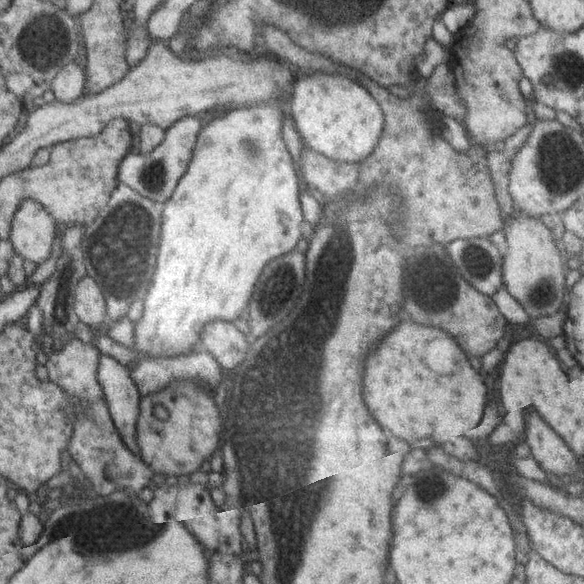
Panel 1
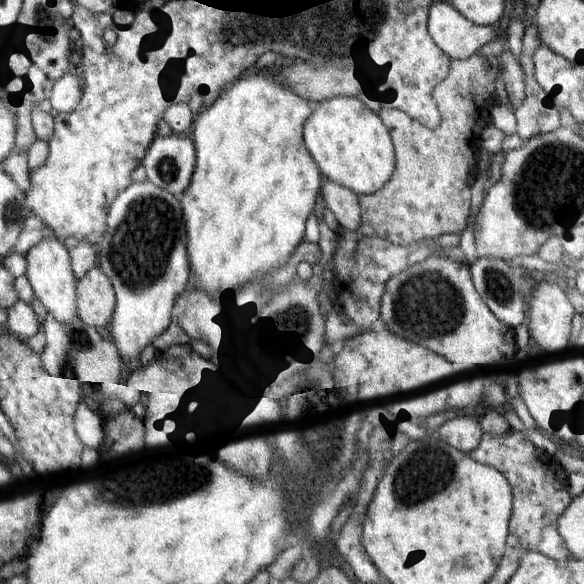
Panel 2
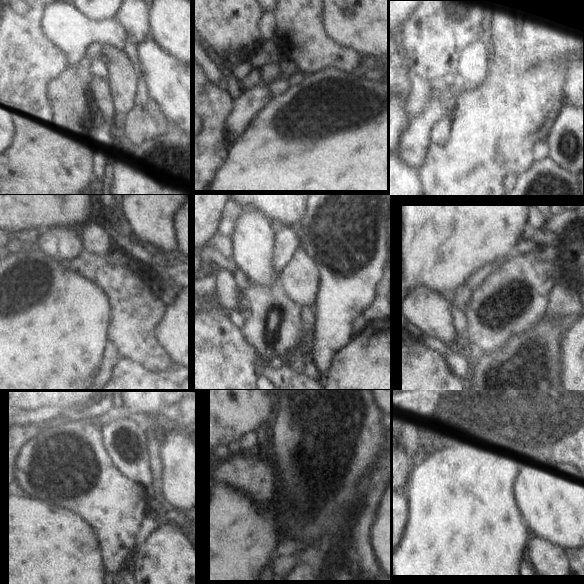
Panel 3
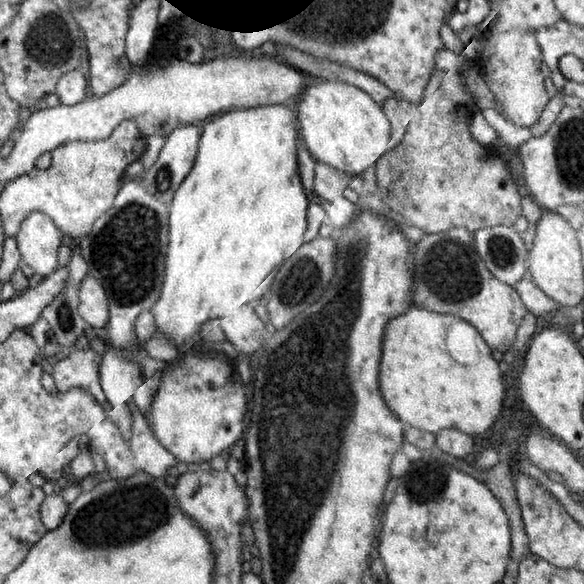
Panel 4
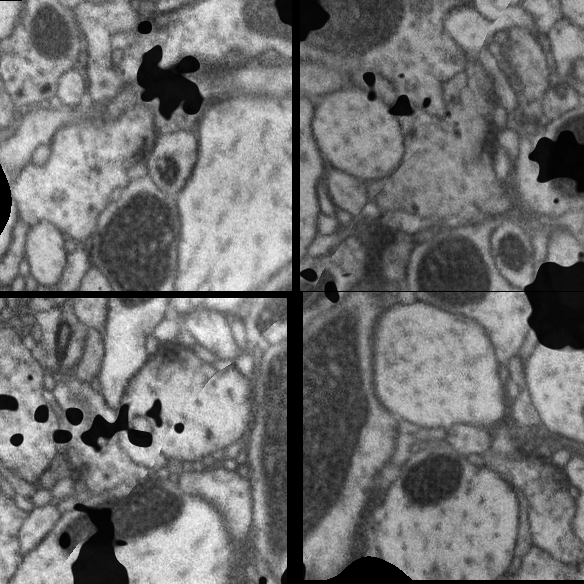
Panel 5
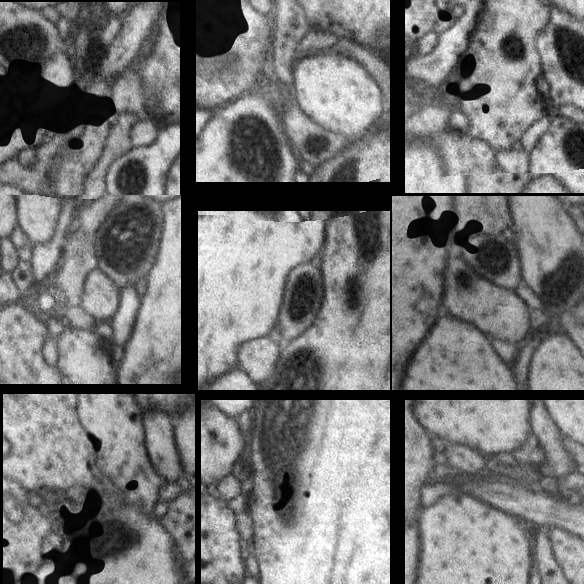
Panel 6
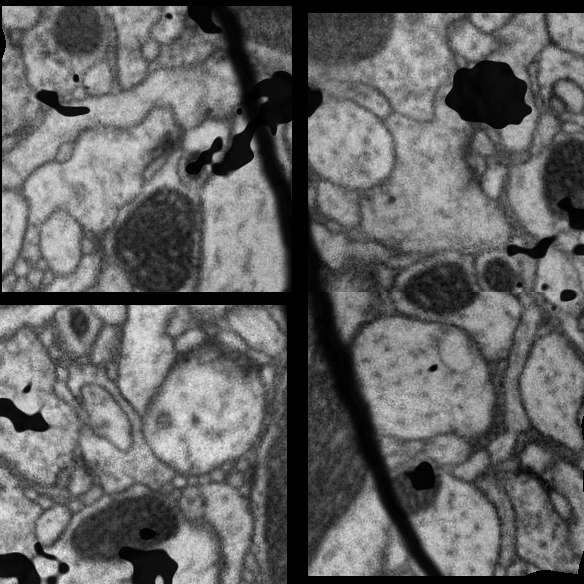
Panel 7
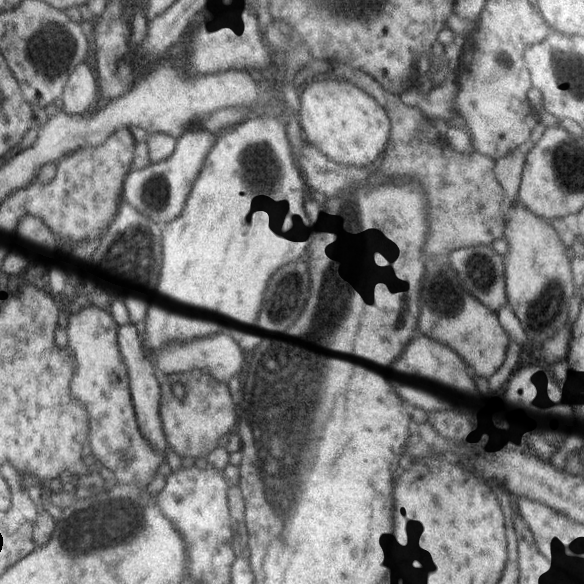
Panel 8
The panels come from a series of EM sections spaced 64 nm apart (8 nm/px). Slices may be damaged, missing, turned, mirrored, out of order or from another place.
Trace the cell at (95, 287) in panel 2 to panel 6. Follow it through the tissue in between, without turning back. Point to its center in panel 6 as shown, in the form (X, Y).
(101, 298)

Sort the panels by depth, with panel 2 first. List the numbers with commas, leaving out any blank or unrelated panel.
2, 3, 5, 7, 4, 1, 8, 6

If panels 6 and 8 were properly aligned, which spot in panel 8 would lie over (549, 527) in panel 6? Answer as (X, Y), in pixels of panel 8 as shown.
(528, 501)

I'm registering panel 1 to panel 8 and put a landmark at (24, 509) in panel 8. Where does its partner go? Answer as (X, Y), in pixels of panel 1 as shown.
(10, 518)

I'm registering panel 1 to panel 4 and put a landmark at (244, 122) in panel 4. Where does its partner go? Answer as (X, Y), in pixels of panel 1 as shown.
(239, 118)

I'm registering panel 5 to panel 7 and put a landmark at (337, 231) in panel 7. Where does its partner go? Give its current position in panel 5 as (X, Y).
(346, 217)

